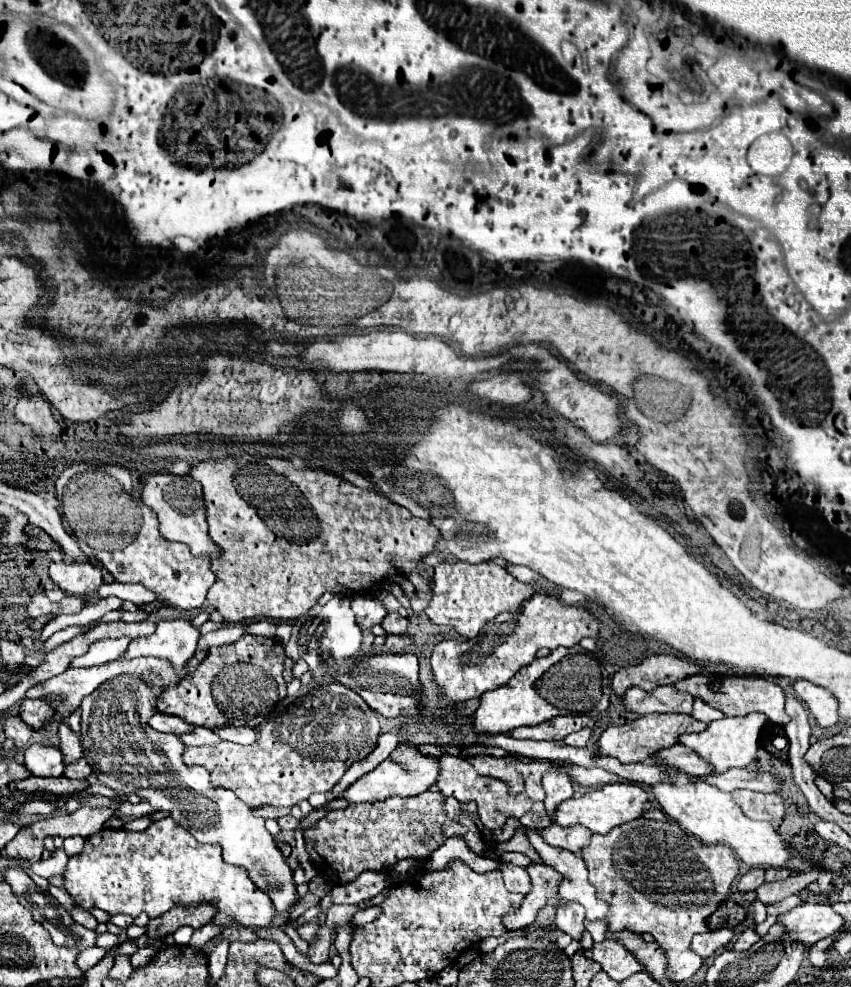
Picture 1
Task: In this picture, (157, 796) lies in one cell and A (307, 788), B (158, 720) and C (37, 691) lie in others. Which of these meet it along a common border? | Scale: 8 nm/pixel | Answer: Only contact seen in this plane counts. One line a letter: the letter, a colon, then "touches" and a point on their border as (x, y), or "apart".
A: touches (211, 780)
B: touches (158, 730)
C: touches (116, 677)

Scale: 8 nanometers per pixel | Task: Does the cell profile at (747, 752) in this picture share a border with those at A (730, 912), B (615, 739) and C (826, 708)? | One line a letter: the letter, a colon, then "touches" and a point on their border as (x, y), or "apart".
A: apart
B: touches (692, 732)
C: apart

